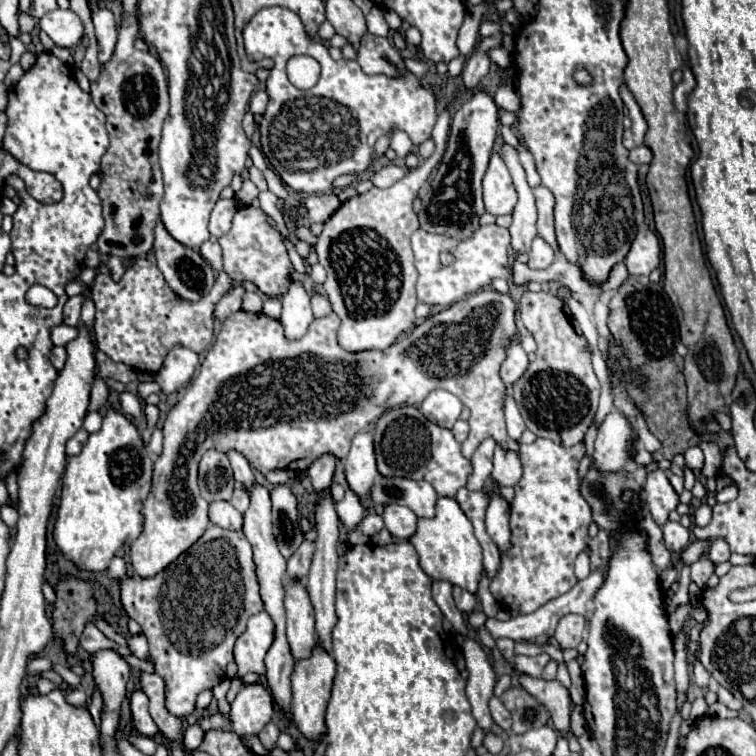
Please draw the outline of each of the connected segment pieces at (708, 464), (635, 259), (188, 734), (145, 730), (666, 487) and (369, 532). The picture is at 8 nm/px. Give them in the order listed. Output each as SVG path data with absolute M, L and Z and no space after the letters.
M711 442L701 444L701 450L703 450L703 454L705 454L705 466L703 466L701 472L703 472L707 478L717 478L717 474L719 474L719 470L721 470L721 462L723 462L721 452L719 452L717 446L711 444Z
M643 226L637 232L637 236L631 244L631 250L625 258L625 264L627 264L629 274L633 274L633 276L641 276L641 274L649 276L661 264L659 238L647 226Z
M189 726L185 730L185 744L187 744L187 748L195 750L201 744L201 738L203 738L203 730L199 726Z
M141 690L133 692L133 696L131 696L131 718L133 718L135 730L143 736L153 738L159 732L159 728L155 726L153 718L149 716L149 710L147 710L147 696Z
M663 470L649 472L643 490L645 490L645 502L649 506L653 520L659 526L663 526L667 522L671 510L675 510L679 504L677 492L669 484L669 478L665 476Z
M369 514L361 520L361 532L369 538L375 536L377 532L381 532L381 528L383 528L383 518L377 516L377 514Z

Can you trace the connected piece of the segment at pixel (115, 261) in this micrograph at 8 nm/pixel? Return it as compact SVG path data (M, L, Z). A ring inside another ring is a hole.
M109 256L107 260L105 260L105 266L109 268L109 272L111 272L111 278L115 280L115 282L119 282L119 278L123 276L123 272L125 272L125 266L123 266L123 262L117 258L117 256Z

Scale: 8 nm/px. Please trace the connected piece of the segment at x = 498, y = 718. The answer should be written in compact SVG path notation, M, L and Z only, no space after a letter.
M497 696L491 698L489 710L491 710L491 716L493 716L495 724L497 724L501 730L509 732L509 730L511 730L511 712L503 706L503 702L501 702Z

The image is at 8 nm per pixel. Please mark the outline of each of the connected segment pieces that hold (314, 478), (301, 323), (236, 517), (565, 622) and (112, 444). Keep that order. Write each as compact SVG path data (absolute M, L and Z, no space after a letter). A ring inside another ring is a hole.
M323 454L319 456L309 468L307 468L307 474L311 478L311 484L313 484L313 492L315 494L321 494L333 480L333 468L335 468L335 456L333 454Z
M293 280L291 286L287 288L287 294L281 296L281 302L283 302L283 314L279 322L285 328L285 336L297 340L307 332L309 324L315 318L311 312L311 296L299 280Z
M219 500L219 502L211 502L209 504L209 520L221 528L227 530L241 530L243 518L241 512L237 512L229 502Z
M567 614L557 624L555 638L563 650L575 648L583 640L583 630L585 630L585 618L579 614Z
M107 406L101 430L89 434L81 454L71 456L67 460L67 468L63 474L61 506L57 512L53 536L65 558L73 560L81 570L91 570L91 572L107 570L115 552L121 546L131 544L143 532L143 502L149 496L151 480L153 480L153 460L145 448L141 434L137 432L137 428L129 418L125 418L113 406Z

